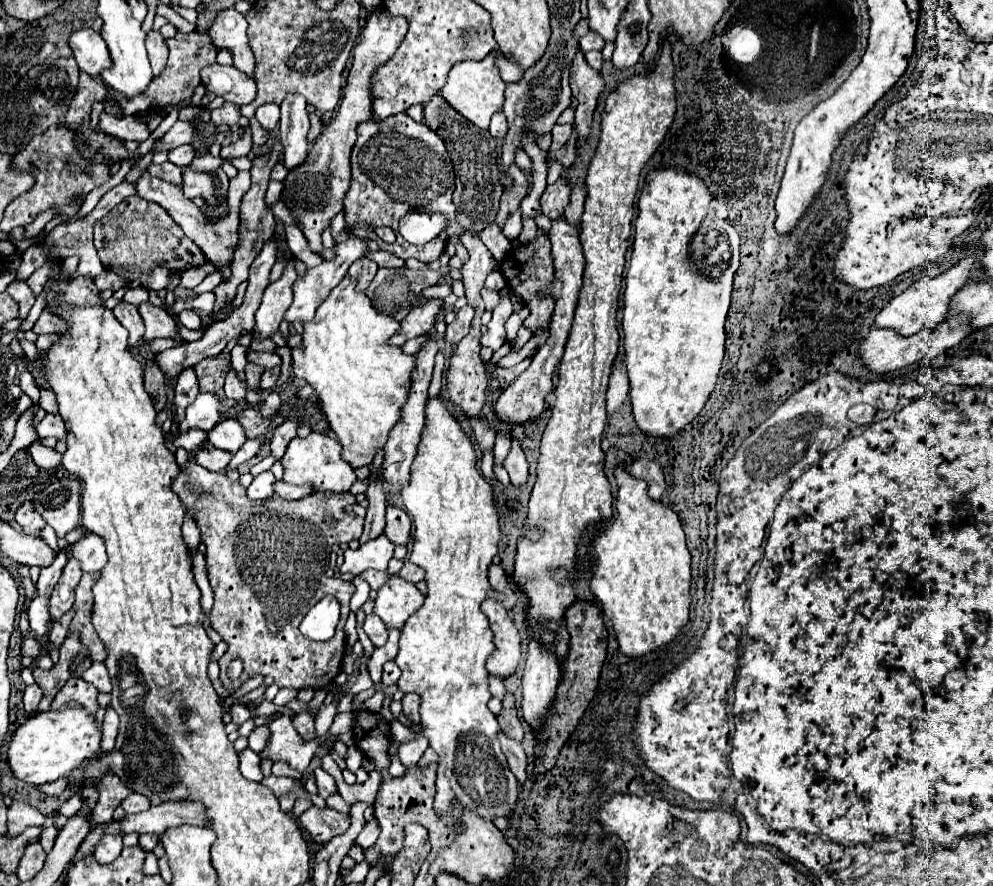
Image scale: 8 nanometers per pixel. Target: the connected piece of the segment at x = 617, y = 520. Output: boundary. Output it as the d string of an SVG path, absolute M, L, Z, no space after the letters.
M616 467L614 475L618 481L616 513L592 543L590 555L594 557L594 569L592 569L594 577L590 581L590 589L598 599L598 603L602 605L604 615L610 619L614 627L616 639L620 643L620 651L626 657L640 657L672 643L680 635L682 627L688 623L690 605L692 605L692 595L690 595L692 555L686 547L686 537L678 515L660 501L650 499L646 493L646 483L630 477L622 467Z

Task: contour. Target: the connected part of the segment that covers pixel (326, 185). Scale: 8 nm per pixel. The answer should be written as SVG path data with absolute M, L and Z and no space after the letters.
M382 5L372 11L360 35L360 43L354 47L354 61L338 111L334 113L332 121L324 127L322 135L308 151L308 159L300 167L290 169L288 177L284 179L282 201L290 209L292 217L298 221L314 253L320 253L324 249L322 233L324 229L328 229L330 219L342 211L342 201L350 189L350 181L352 181L350 151L356 141L356 127L358 123L368 121L372 117L372 89L370 89L372 75L376 73L376 67L382 67L388 59L392 59L392 55L396 55L400 43L404 41L406 31L408 31L408 21L404 17L384 11Z

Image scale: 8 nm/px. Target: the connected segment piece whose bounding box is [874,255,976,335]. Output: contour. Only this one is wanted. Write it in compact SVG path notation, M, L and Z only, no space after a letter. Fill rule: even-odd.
M964 257L962 261L958 261L954 267L950 267L946 273L938 275L938 277L930 277L930 279L920 279L916 281L912 287L908 287L902 295L894 297L878 315L876 315L876 327L888 327L888 329L896 329L902 335L914 335L920 329L936 329L948 315L948 307L952 301L952 295L956 291L960 291L968 279L970 273L974 269L974 261L976 257Z

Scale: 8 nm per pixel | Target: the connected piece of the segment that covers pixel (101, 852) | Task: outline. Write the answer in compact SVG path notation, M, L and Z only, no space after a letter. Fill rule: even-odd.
M106 835L96 845L94 857L96 857L98 863L108 865L108 863L112 863L120 855L120 851L122 851L122 835Z

